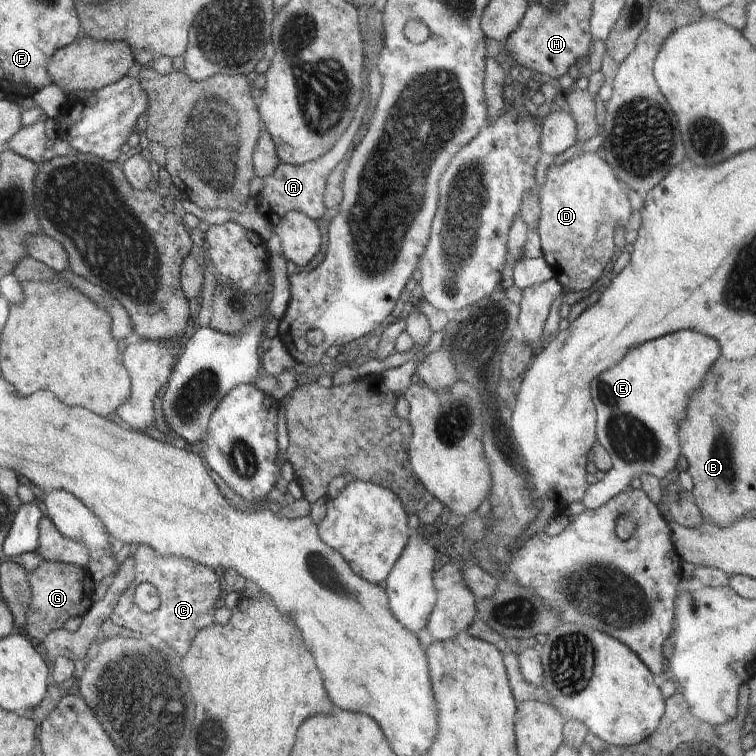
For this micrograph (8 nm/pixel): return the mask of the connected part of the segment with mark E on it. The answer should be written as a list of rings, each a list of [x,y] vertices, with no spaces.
[[[679,330],[653,340],[644,342],[636,348],[630,348],[628,354],[610,370],[598,374],[590,382],[590,396],[596,406],[596,438],[606,452],[610,454],[612,469],[605,472],[595,485],[589,485],[580,503],[586,509],[600,508],[616,494],[630,487],[634,478],[655,476],[664,479],[673,470],[681,468],[680,442],[678,442],[678,422],[686,418],[686,408],[694,392],[702,390],[704,378],[707,378],[710,368],[720,358],[720,344],[709,336],[704,336],[696,330]]]

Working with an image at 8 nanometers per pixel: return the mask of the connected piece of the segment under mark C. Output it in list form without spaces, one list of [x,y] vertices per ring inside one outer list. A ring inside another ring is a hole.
[[[146,544],[138,546],[134,560],[134,580],[120,596],[118,604],[109,616],[110,620],[120,631],[148,637],[154,635],[162,642],[170,644],[176,650],[178,658],[186,656],[196,633],[215,623],[215,604],[222,589],[219,576],[210,566],[186,557],[160,555]],[[144,582],[153,584],[160,597],[160,606],[150,613],[144,612],[134,603],[135,590]]]

